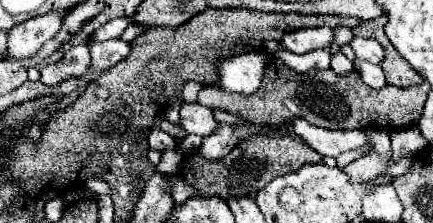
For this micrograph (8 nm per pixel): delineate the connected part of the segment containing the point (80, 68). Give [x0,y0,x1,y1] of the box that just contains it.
[40,44,90,84]

